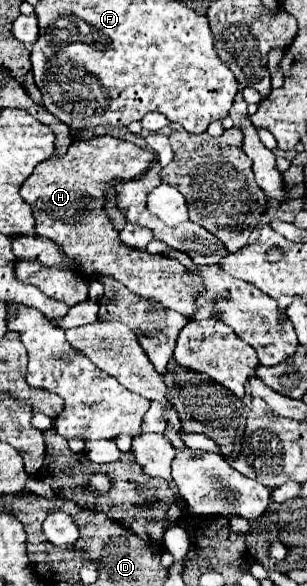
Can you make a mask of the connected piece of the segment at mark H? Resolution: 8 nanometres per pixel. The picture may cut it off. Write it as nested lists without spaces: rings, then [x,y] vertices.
[[[113,136],[73,140],[63,158],[49,158],[41,162],[21,184],[19,194],[33,210],[37,226],[35,232],[55,242],[63,250],[63,254],[77,264],[79,270],[83,268],[85,280],[101,276],[117,278],[137,296],[161,302],[163,306],[183,316],[191,316],[197,310],[197,274],[185,274],[185,270],[181,270],[181,264],[173,262],[171,258],[161,258],[159,254],[129,250],[127,246],[121,246],[119,234],[113,230],[113,224],[103,210],[103,184],[137,178],[149,168],[151,162],[153,154],[149,150]]]

